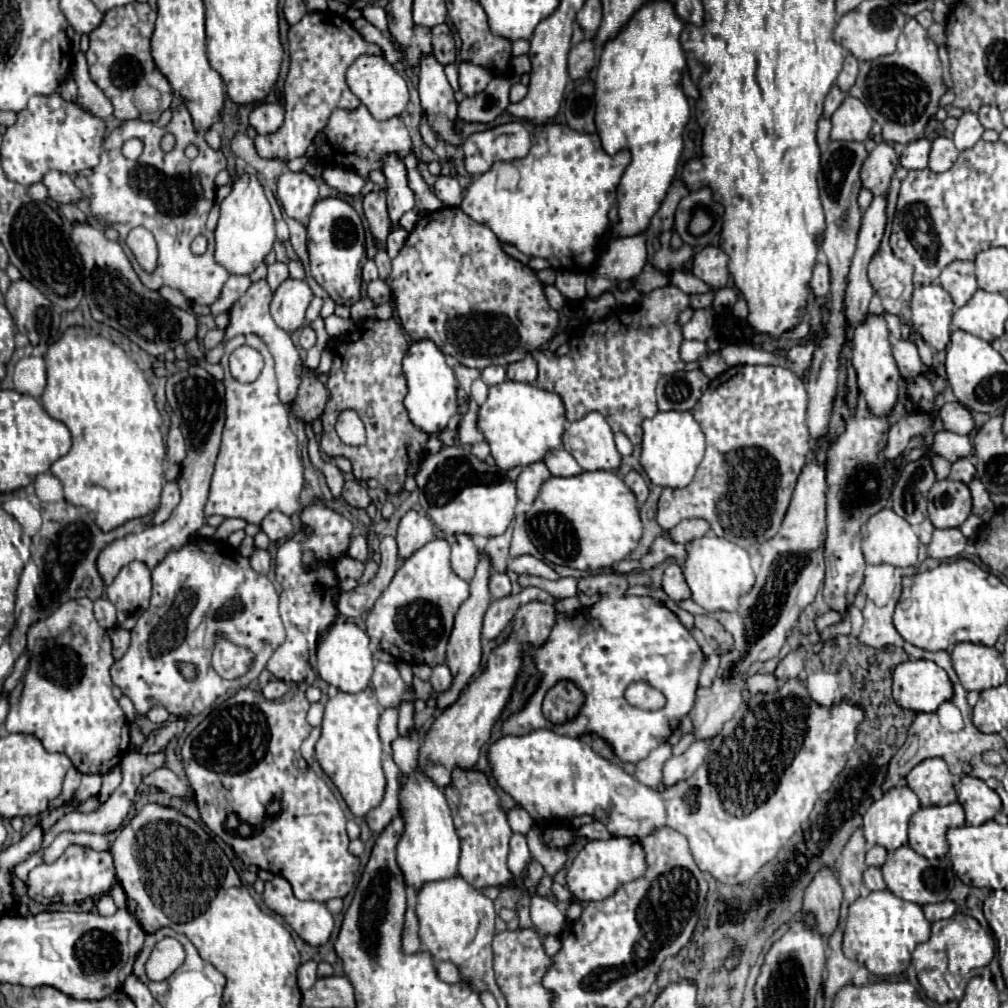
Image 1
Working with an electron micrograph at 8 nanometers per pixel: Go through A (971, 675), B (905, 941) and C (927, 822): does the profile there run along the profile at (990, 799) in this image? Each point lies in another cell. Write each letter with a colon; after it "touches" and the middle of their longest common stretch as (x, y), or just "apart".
A: apart
B: apart
C: touches (963, 809)

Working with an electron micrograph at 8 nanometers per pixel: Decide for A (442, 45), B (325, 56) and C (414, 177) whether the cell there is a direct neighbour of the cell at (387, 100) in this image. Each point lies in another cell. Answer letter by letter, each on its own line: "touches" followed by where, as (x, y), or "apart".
A: apart
B: touches (347, 70)
C: apart

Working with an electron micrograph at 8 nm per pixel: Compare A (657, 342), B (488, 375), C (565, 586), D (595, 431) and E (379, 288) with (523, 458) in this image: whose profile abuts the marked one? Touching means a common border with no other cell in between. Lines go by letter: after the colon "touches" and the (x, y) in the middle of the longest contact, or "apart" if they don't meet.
A: touches (557, 395)
B: touches (498, 383)
C: apart
D: touches (562, 433)
E: apart

